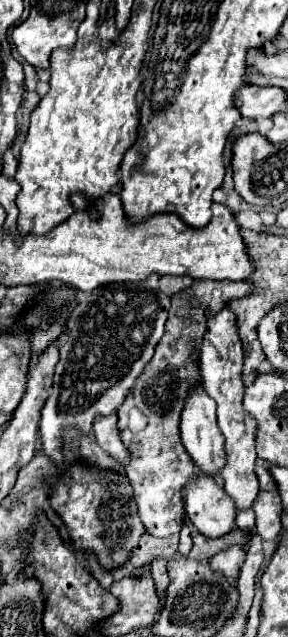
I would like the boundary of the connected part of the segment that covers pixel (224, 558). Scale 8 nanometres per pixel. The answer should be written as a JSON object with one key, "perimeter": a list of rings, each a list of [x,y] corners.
{"perimeter":[[[243,546],[223,550],[221,554],[211,558],[211,568],[213,570],[221,570],[229,578],[229,582],[235,584],[237,578],[239,578],[239,568],[245,562],[245,556],[247,556],[247,552],[245,552]]]}

